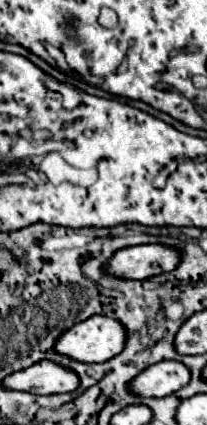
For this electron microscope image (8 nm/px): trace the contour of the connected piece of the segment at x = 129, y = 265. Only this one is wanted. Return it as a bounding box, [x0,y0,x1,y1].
[105,244,179,280]

